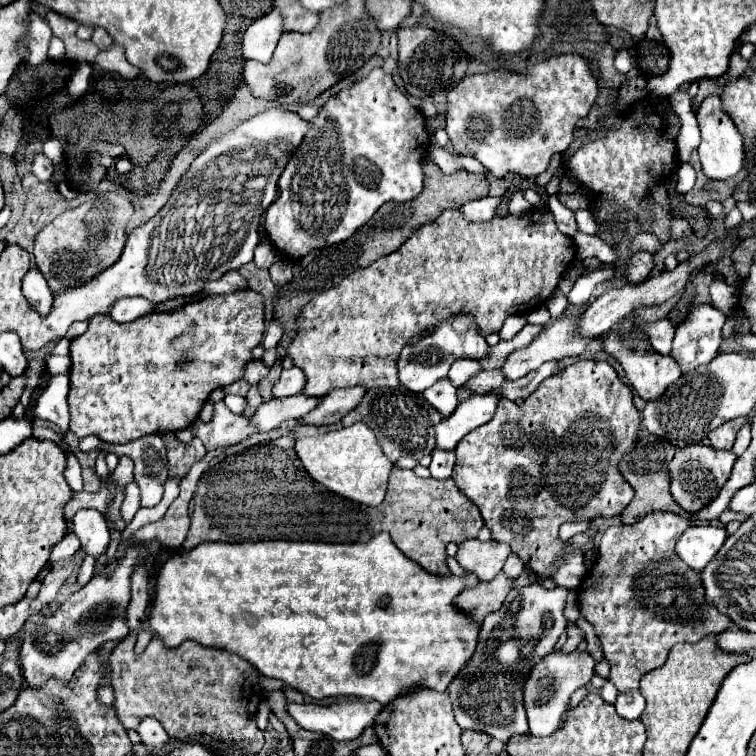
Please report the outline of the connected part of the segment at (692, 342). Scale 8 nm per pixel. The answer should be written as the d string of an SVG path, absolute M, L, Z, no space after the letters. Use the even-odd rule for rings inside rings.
M695 306L683 324L677 326L671 356L679 362L683 374L701 364L709 364L721 346L721 328L725 314L713 306Z

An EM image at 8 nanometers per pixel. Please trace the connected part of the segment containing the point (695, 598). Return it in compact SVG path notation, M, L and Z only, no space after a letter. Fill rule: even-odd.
M651 512L643 520L631 526L611 526L603 532L599 540L597 560L587 572L579 588L579 610L593 624L597 638L601 640L605 658L611 664L611 682L619 692L639 690L641 678L663 666L669 656L669 650L679 642L697 642L709 634L719 634L727 630L731 618L721 614L717 608L709 606L699 586L699 572L691 570L675 554L675 542L691 526L677 514L671 512Z

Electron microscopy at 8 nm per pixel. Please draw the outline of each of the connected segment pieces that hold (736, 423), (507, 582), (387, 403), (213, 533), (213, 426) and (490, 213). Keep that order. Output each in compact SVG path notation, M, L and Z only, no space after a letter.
M739 416L719 428L715 428L711 434L709 434L709 442L713 448L717 450L731 450L733 442L735 442L735 434L749 422L747 416Z
M499 572L491 582L477 582L471 588L465 588L455 600L457 608L463 608L463 612L471 614L475 620L483 620L487 614L501 608L505 596L513 588L513 580L507 578L503 572Z
M399 386L367 390L367 396L363 396L361 404L347 412L341 424L351 426L357 420L365 422L373 430L385 456L391 462L395 462L401 456L413 456L415 460L421 460L423 456L431 454L435 448L435 426L443 420L443 416L439 416L439 412L435 412L435 408L427 404L427 400L423 400L421 394L413 394Z
M283 436L267 444L257 444L251 448L245 448L241 452L229 454L211 468L207 468L197 484L197 490L193 494L193 500L189 504L189 518L191 518L191 530L187 534L187 540L183 542L183 548L189 552L195 546L203 542L257 542L257 540L313 540L313 542L367 542L371 536L387 530L391 534L391 540L395 546L413 562L423 566L427 572L433 574L449 574L449 568L445 564L445 546L447 542L461 544L463 540L477 538L479 530L483 528L483 518L479 508L459 488L453 480L433 480L433 478L419 478L413 470L399 470L393 468L389 478L389 490L385 500L377 506L363 506L349 502L341 498L339 494L331 492L315 482L303 468L299 456L293 450L293 438Z
M223 402L213 404L213 416L209 422L193 424L193 434L203 440L207 452L227 444L237 444L253 432L255 428L249 426L249 420L233 414Z
M487 196L487 198L481 198L481 200L475 200L475 202L469 202L465 204L467 208L461 208L465 220L469 222L483 222L483 220L491 220L495 216L495 208L499 206L501 198L495 198L495 196Z

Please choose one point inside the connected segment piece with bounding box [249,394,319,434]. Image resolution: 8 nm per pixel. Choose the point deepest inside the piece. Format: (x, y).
(270, 415)

